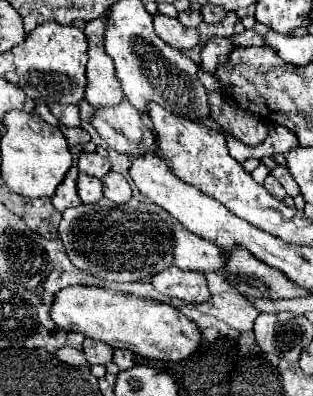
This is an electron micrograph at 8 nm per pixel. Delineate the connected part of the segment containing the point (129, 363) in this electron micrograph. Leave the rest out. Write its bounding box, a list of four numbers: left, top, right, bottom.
[114,350,134,370]

